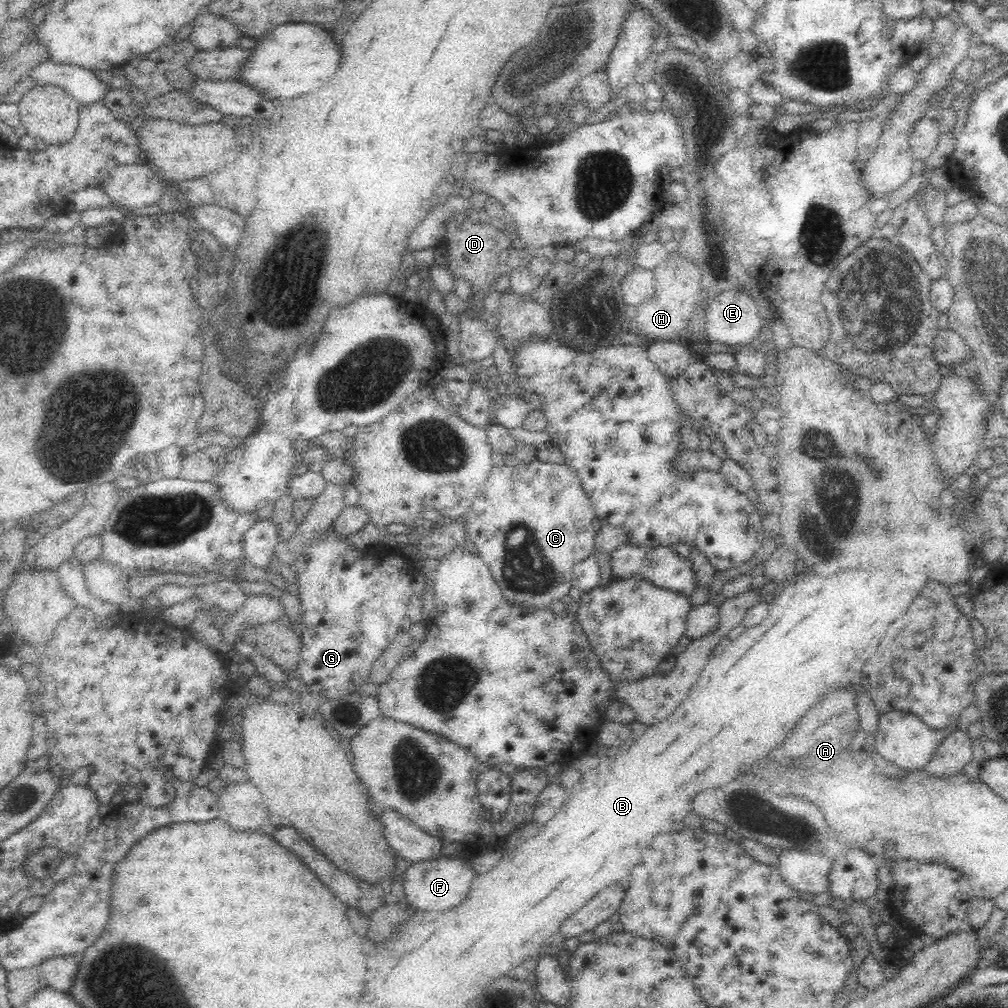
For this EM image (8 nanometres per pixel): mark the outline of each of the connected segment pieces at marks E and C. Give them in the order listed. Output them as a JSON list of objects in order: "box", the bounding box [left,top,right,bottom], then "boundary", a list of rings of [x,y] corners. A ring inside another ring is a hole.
[{"box":[707,287,763,348],"boundary":[[[737,287],[728,288],[724,292],[715,295],[708,302],[707,307],[707,332],[708,340],[722,342],[733,348],[745,348],[753,346],[760,341],[763,336],[763,321],[758,314],[758,306],[748,293]]]},{"box":[461,455,597,608],"boundary":[[[532,455],[519,457],[516,462],[496,465],[491,469],[486,484],[479,488],[472,506],[464,515],[461,522],[463,539],[476,546],[475,554],[488,564],[498,590],[512,604],[549,608],[556,600],[567,601],[573,586],[574,567],[594,554],[597,531],[592,520],[595,514],[577,478],[565,463],[543,463]]]}]

